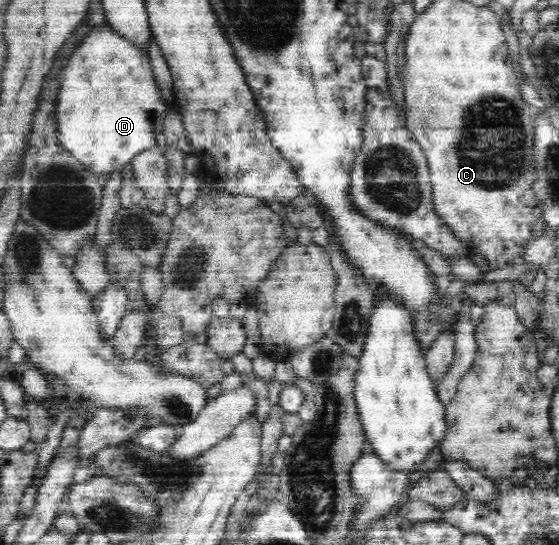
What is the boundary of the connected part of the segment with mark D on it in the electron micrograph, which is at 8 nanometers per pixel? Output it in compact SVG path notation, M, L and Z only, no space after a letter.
M107 22L102 26L89 26L85 38L67 53L62 69L61 90L58 92L57 121L61 123L61 145L93 174L121 170L135 154L152 148L157 135L163 132L169 106L157 86L147 47L119 34Z

